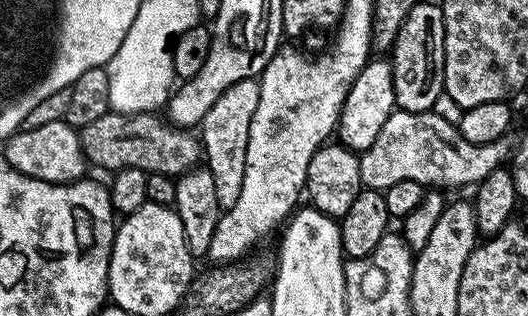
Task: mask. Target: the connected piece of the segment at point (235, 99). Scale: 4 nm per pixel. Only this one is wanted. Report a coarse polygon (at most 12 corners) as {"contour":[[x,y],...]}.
{"contour":[[258,80],[233,83],[201,122],[220,210],[245,179]]}

